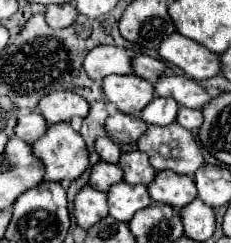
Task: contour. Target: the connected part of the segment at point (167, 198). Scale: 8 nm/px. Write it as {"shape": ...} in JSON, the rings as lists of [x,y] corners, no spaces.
{"shape":[[[159,171],[155,181],[149,185],[149,195],[157,203],[167,203],[175,209],[181,209],[197,197],[197,187],[189,175]]]}

